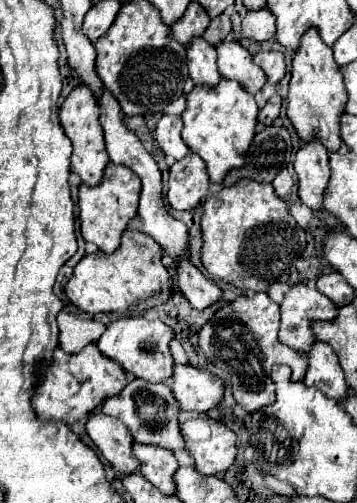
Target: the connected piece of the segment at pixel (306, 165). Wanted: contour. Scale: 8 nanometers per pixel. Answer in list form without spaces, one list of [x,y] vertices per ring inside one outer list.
[[[318,139],[302,141],[302,147],[296,153],[294,169],[298,175],[300,199],[310,209],[322,209],[322,195],[330,177],[326,147]]]

